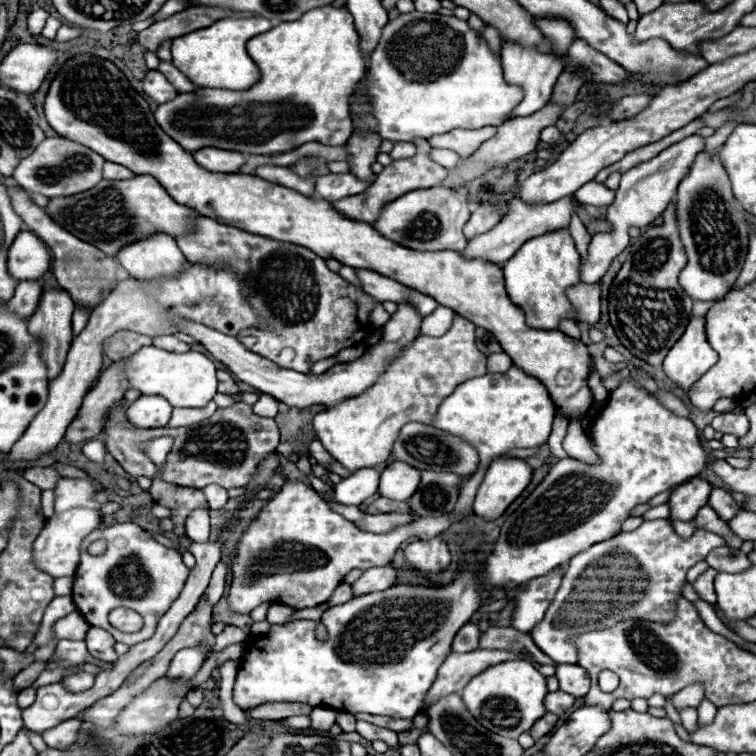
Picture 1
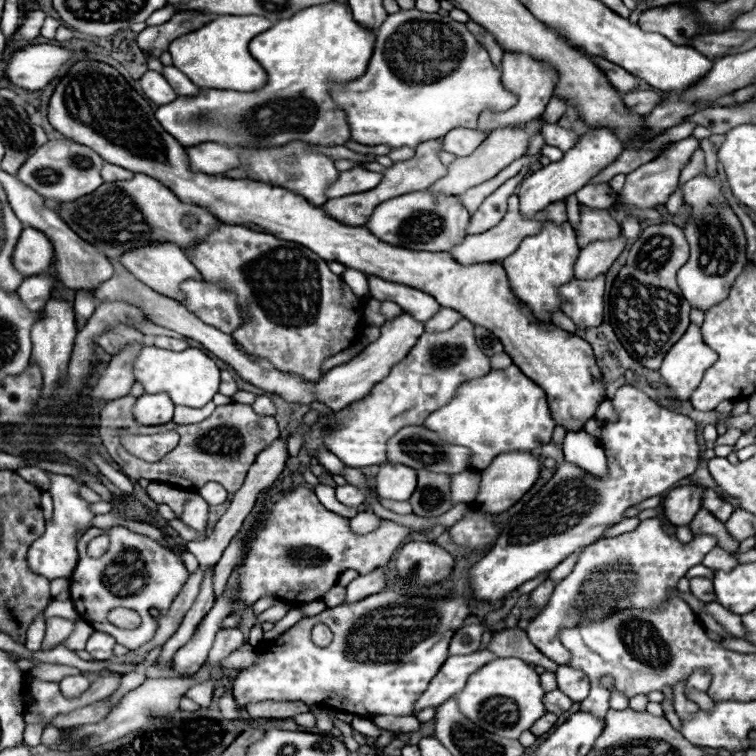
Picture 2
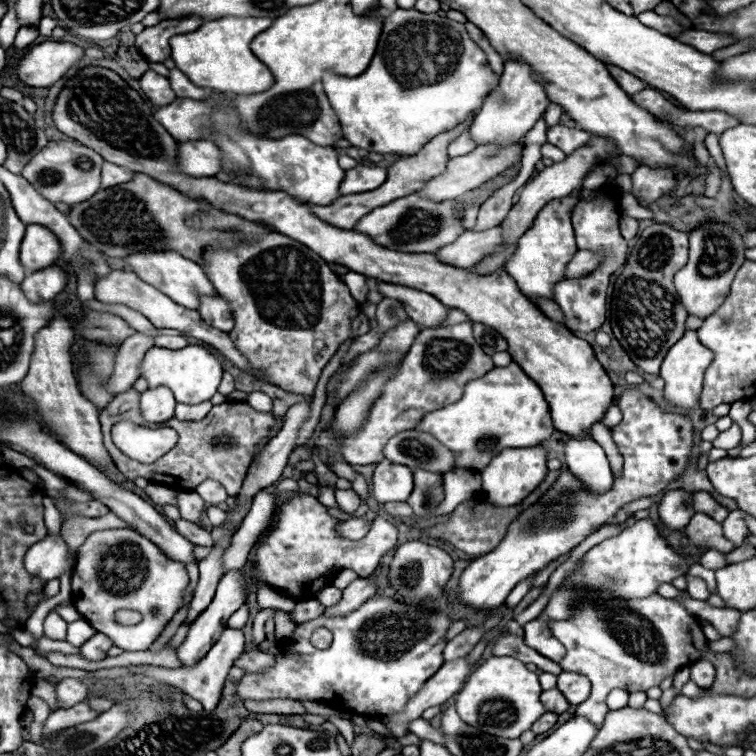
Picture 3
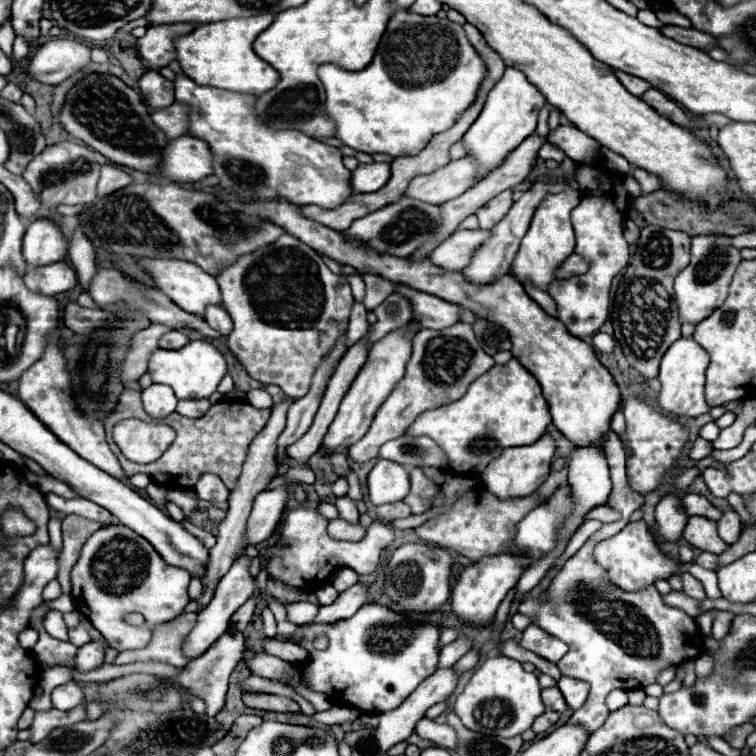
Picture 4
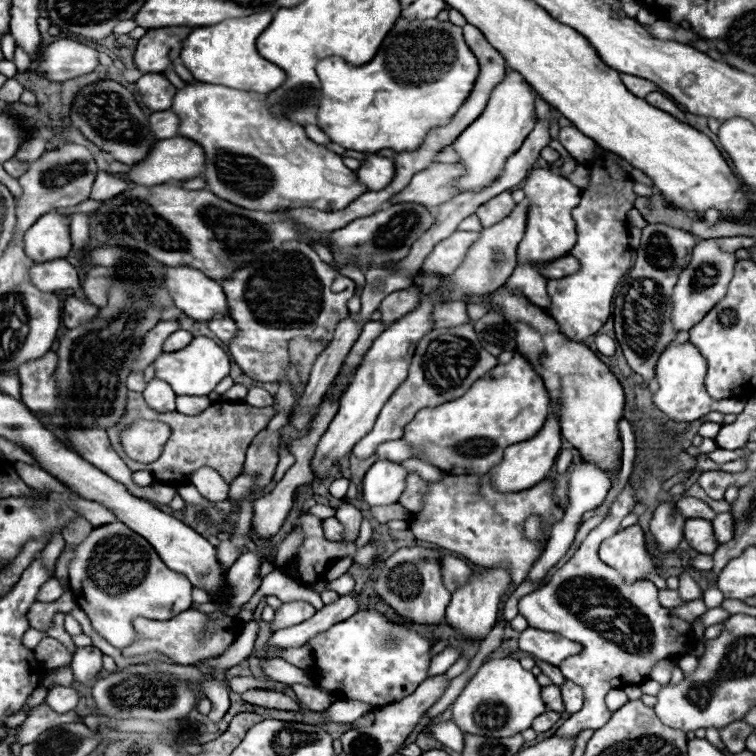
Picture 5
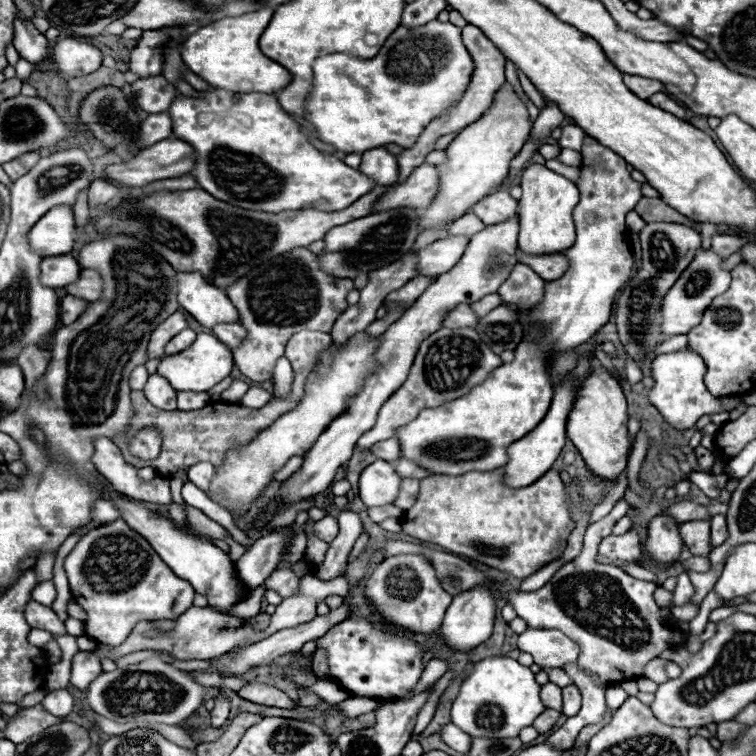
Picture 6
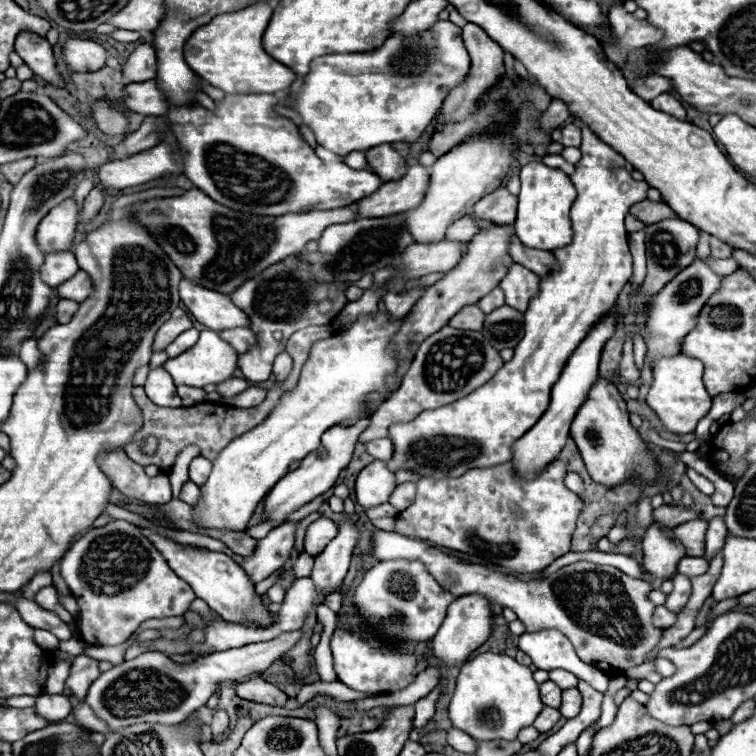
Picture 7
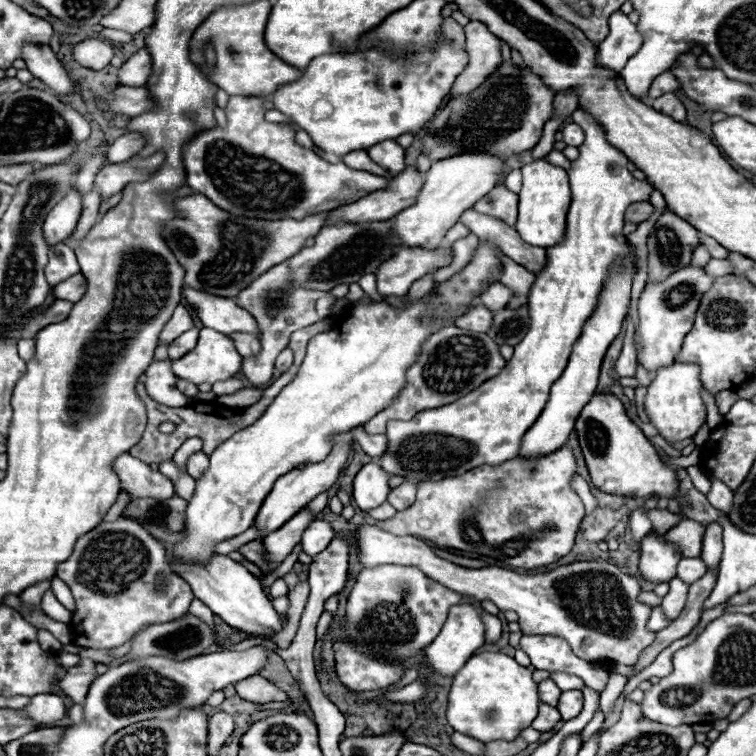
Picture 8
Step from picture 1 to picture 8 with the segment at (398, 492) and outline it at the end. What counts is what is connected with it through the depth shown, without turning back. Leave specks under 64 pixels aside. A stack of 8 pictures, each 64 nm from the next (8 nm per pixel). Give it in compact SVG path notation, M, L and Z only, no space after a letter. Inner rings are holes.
M370 462L366 464L354 480L354 502L360 510L372 510L386 502L386 496L390 492L388 486L390 476L380 468L380 464Z

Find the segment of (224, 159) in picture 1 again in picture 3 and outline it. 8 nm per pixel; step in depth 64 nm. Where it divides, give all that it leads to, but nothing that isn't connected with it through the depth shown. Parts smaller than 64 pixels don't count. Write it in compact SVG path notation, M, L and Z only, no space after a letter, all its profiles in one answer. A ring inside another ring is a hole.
M190 140L178 144L178 166L184 174L202 178L214 176L222 168L220 148L212 140Z

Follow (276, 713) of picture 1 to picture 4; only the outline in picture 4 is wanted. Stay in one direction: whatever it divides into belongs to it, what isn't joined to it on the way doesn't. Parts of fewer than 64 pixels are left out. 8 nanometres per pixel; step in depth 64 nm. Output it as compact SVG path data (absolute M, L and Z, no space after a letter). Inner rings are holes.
M244 694L244 704L266 712L300 712L300 706L294 700L276 694Z

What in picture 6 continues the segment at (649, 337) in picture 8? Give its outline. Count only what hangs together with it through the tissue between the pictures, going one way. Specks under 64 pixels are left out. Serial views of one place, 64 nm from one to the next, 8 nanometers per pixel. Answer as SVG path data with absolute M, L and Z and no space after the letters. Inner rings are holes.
M698 250L692 264L682 272L678 282L668 290L664 296L664 306L662 306L662 332L666 336L676 336L676 334L686 334L690 328L700 324L700 316L704 314L704 308L712 304L712 300L728 290L730 284L730 272L722 268L724 258L718 256L712 250Z

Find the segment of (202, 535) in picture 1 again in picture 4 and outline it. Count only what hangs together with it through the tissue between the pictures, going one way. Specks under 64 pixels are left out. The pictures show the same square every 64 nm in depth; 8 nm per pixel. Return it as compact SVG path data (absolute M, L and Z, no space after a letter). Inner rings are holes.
M170 490L168 500L176 502L182 508L184 516L190 516L196 510L196 504L198 504L198 496L190 494L190 492L184 492L184 490Z

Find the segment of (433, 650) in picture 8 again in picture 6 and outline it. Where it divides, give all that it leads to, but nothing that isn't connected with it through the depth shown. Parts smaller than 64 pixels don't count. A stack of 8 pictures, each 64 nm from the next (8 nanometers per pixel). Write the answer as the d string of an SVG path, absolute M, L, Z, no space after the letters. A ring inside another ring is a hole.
M476 586L470 588L468 592L460 592L454 596L452 604L446 610L446 618L442 624L444 642L452 648L452 652L468 652L492 636L494 618L496 618L496 598L492 586Z

